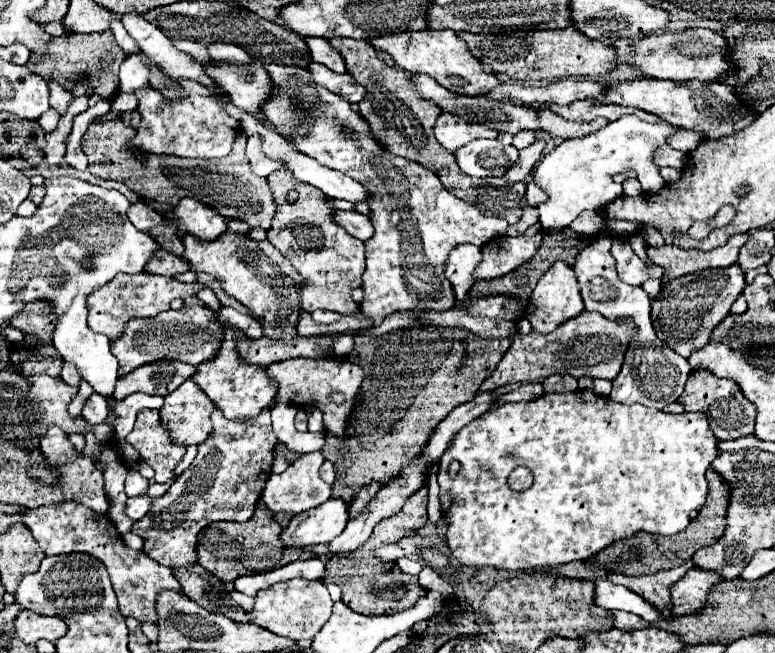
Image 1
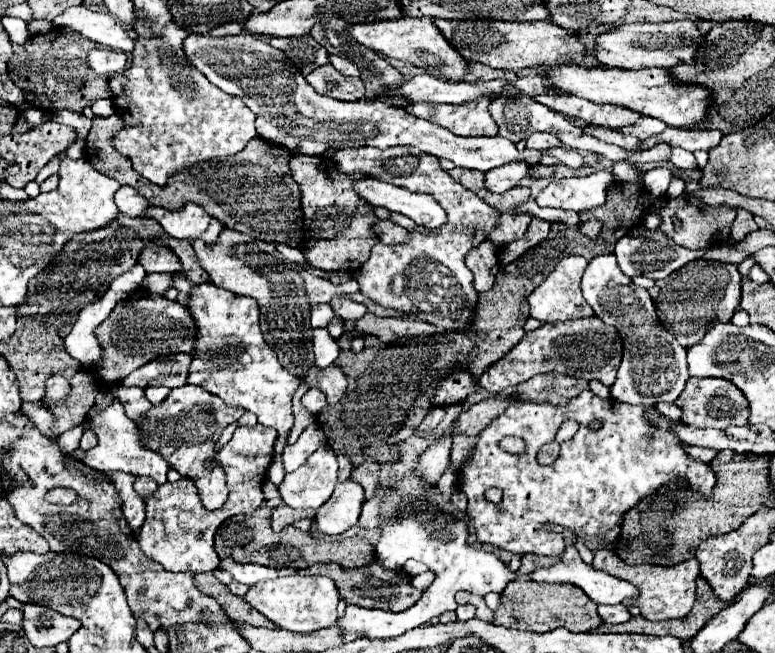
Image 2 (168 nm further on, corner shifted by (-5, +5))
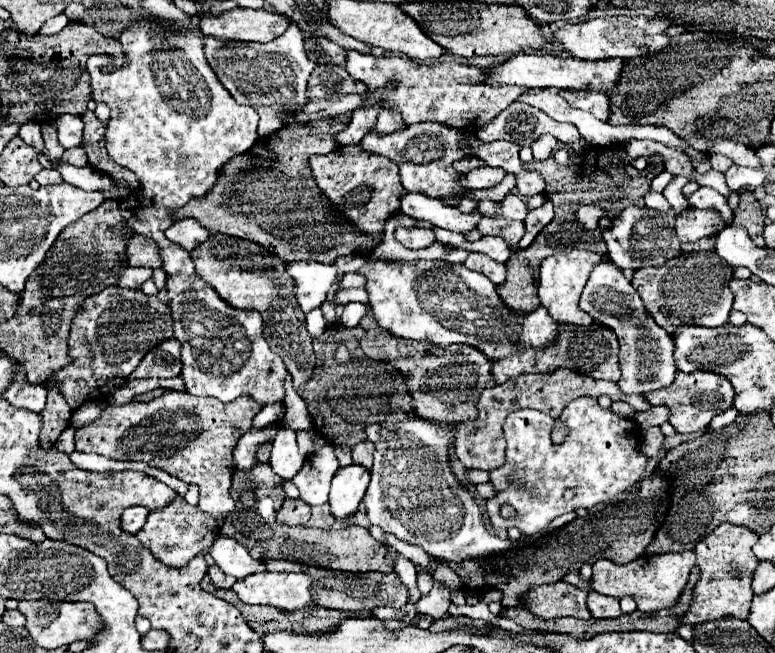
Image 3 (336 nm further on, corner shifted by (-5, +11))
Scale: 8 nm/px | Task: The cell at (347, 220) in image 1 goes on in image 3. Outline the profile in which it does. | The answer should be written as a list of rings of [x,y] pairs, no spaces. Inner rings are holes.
[[[398,226],[394,236],[406,248],[424,248],[424,246],[430,246],[436,242],[434,232],[430,228],[402,228],[402,226]]]

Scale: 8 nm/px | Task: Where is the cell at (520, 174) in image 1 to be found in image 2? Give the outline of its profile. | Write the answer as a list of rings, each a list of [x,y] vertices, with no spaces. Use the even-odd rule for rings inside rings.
[[[514,162],[514,164],[506,164],[494,170],[488,170],[484,178],[484,186],[494,194],[504,194],[528,174],[528,168],[530,166],[526,162]]]

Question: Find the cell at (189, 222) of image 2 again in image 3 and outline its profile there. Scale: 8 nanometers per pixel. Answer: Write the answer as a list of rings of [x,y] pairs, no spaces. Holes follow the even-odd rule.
[[[184,218],[184,220],[176,220],[168,230],[166,230],[166,236],[180,244],[182,248],[186,250],[194,250],[198,244],[202,244],[204,240],[208,240],[210,232],[198,224],[198,220],[192,220],[192,218]]]

